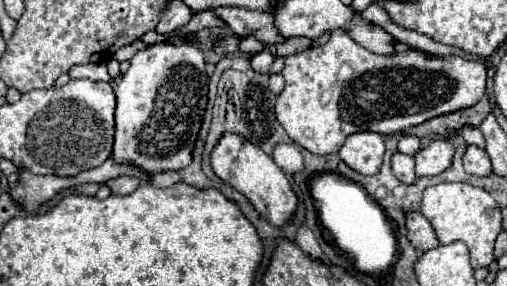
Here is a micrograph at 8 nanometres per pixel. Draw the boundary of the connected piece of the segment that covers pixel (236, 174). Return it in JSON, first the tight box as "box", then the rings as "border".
{"box":[210,135,298,227],"border":[[[224,135],[220,143],[214,147],[210,157],[214,173],[224,179],[230,187],[238,189],[248,197],[248,201],[254,205],[254,209],[274,227],[284,227],[290,219],[296,215],[298,197],[292,191],[292,185],[284,171],[268,157],[262,149],[252,145],[250,141],[242,139],[240,135]]]}

